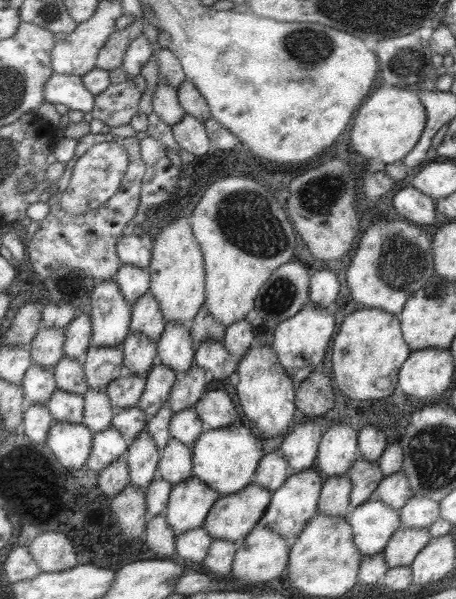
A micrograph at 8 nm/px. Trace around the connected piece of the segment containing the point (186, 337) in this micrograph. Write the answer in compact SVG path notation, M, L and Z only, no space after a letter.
M166 323L157 345L155 363L164 364L175 372L185 373L195 364L196 346L190 329L183 323Z

